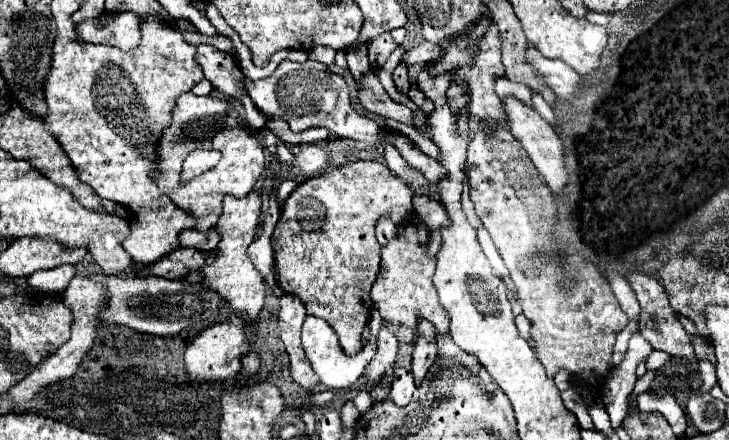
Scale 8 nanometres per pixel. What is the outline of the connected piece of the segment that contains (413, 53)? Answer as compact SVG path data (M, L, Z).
M423 41L418 46L408 50L402 56L401 62L406 64L426 64L432 60L442 58L444 51L435 43Z

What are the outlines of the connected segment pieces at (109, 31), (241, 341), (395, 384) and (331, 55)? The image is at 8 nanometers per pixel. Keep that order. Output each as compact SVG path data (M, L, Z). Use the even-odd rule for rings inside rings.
M104 12L96 18L86 18L76 24L78 42L118 46L124 52L134 50L140 44L140 18L134 12L110 14Z
M232 316L226 322L200 330L198 336L184 350L184 368L190 380L224 382L228 378L234 378L234 374L240 370L240 358L248 352L248 348L252 348L250 334L250 326L244 326L244 320L238 316Z
M396 368L394 380L392 380L392 390L390 390L390 398L394 400L394 404L398 406L406 406L412 400L414 394L414 378L410 376L410 372L406 368Z
M318 46L318 48L312 48L308 52L308 58L316 60L316 62L324 62L326 66L330 66L330 64L334 64L336 50L334 48L326 48L326 46Z

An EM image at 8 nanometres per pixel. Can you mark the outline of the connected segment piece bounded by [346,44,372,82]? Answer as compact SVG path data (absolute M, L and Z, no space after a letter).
M362 44L356 52L348 52L346 60L348 60L348 68L356 82L360 82L364 76L368 76L372 72L368 56L366 56L366 44Z

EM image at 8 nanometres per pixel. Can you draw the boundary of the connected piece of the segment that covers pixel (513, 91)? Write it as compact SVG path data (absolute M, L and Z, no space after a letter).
M498 76L498 80L494 82L494 88L496 88L496 94L500 98L504 96L516 96L516 98L522 98L530 104L530 90L522 84L514 84L510 80L506 80L506 76Z

